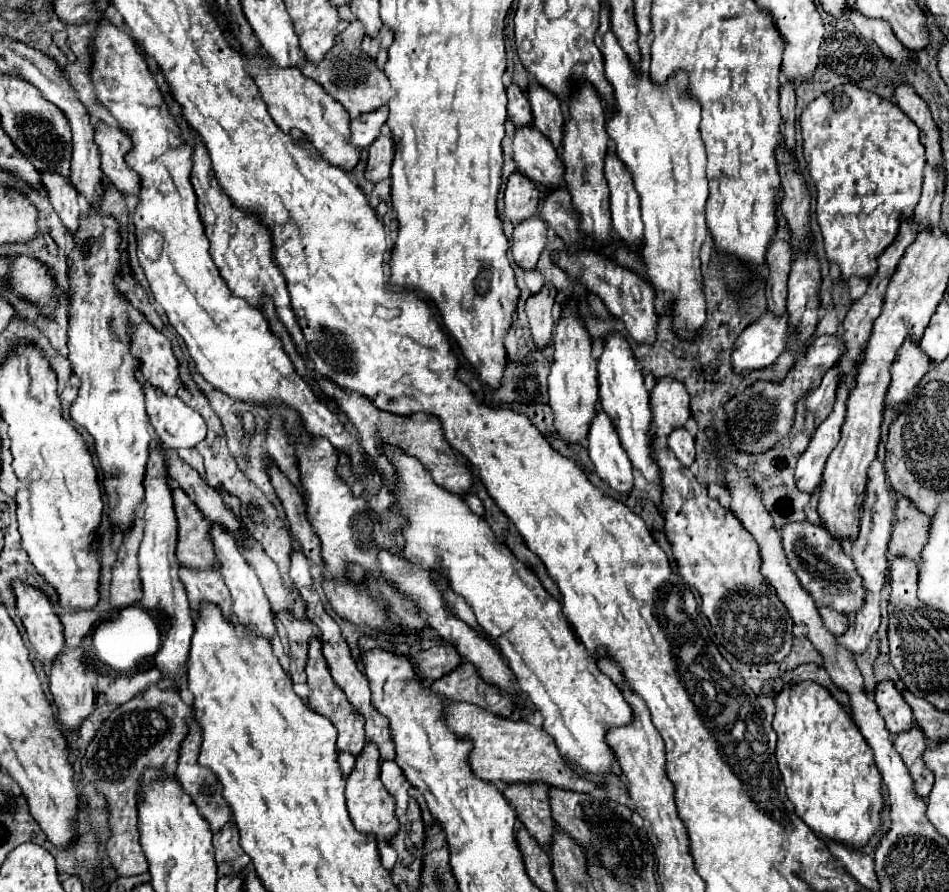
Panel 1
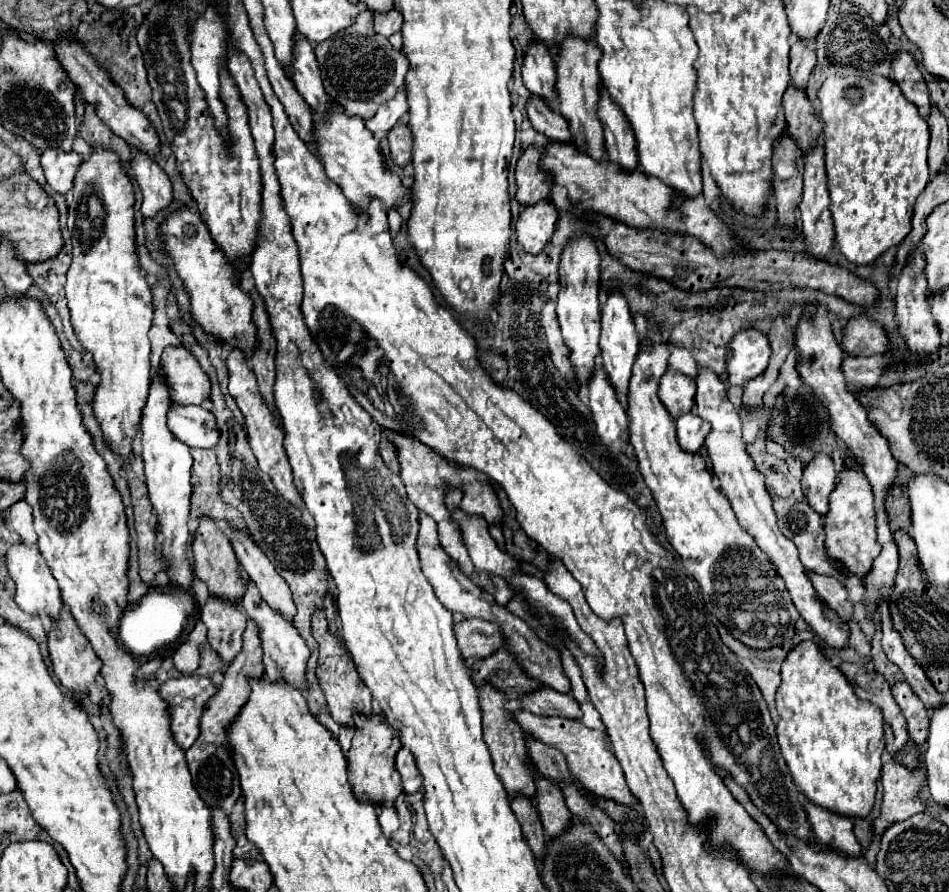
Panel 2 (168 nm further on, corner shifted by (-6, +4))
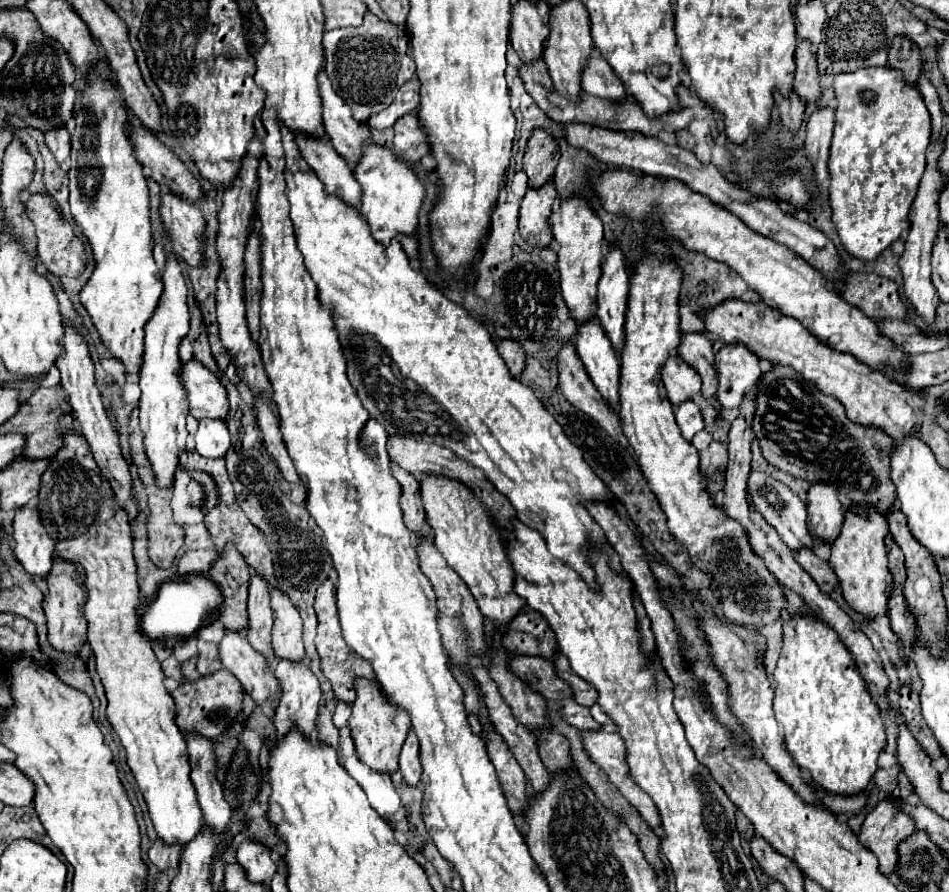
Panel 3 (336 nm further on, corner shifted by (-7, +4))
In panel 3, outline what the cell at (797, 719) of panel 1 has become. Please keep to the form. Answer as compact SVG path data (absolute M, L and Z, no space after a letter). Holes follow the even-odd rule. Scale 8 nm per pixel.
M791 615L783 623L783 643L777 667L773 671L775 687L775 719L783 729L785 745L793 761L809 771L811 779L829 793L857 793L869 785L877 771L877 757L885 747L885 729L881 723L879 707L869 695L865 681L841 643L837 631L827 627L821 619L811 615Z

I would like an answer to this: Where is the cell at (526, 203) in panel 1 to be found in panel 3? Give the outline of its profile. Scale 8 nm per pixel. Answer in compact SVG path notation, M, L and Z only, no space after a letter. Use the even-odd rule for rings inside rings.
M533 129L523 157L523 171L527 173L531 187L539 187L553 177L559 155L561 153L557 141L551 133L543 129Z

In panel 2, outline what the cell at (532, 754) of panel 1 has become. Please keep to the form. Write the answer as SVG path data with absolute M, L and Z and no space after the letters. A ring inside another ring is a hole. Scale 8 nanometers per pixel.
M520 709L510 711L510 715L514 717L514 721L522 727L522 731L528 737L534 737L534 739L538 739L550 747L556 747L566 757L566 763L568 763L572 777L578 779L578 783L582 783L590 793L594 793L598 797L620 801L624 805L636 803L634 795L630 795L630 789L624 781L622 767L620 767L618 759L614 757L614 753L610 749L606 749L604 737L600 731L588 729L586 725L582 725L580 721L574 721L574 719L540 717L540 715L534 715L530 711L520 711Z

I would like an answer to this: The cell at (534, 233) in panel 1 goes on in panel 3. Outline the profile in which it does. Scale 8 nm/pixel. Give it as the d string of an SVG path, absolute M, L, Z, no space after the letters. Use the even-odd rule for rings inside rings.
M549 179L541 187L529 187L525 197L521 199L519 233L527 243L539 249L547 247L553 239L553 233L549 227L549 213L555 197L557 197L557 189L553 179Z

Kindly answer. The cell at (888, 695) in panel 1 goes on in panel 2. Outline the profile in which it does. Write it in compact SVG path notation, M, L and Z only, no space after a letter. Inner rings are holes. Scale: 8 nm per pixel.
M898 681L892 685L892 697L896 699L898 707L902 709L902 715L908 725L910 741L922 745L928 737L928 725L930 725L926 707L920 703L920 699L916 699L912 689L908 689L908 683L904 683L904 681Z

